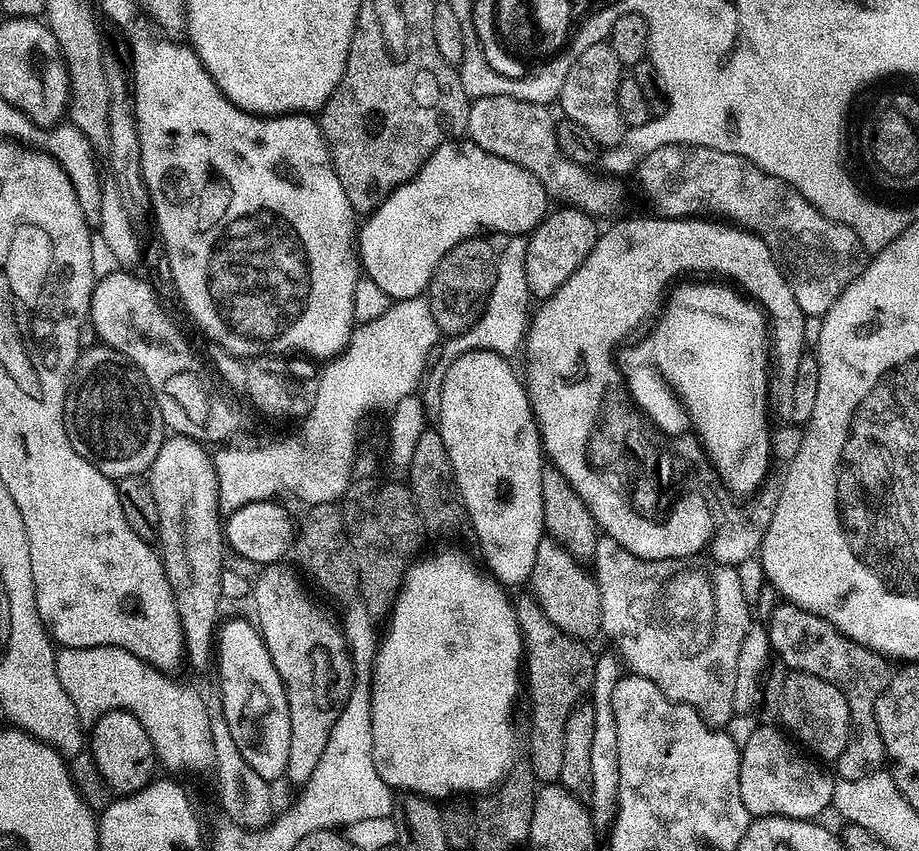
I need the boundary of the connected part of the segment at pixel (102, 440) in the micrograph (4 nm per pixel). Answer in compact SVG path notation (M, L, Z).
M107 346L81 351L68 382L64 425L74 450L116 482L147 473L166 439L164 419L144 375Z

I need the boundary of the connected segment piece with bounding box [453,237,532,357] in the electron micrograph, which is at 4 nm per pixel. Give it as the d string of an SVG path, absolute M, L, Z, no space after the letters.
M512 237L504 250L499 253L496 264L494 288L491 291L487 306L478 322L470 331L455 337L455 353L469 352L474 349L488 349L501 356L511 357L521 349L527 327L530 323L532 295L526 279L526 244L523 237Z

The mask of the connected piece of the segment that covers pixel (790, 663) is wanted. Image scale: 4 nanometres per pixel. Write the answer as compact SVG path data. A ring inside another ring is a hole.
M780 602L780 605L773 610L772 617L766 620L766 627L773 653L782 661L785 669L794 672L809 672L823 680L831 680L832 683L840 687L846 702L850 706L850 714L852 715L850 735L852 735L852 741L845 748L841 747L839 749L834 760L837 772L835 772L835 775L842 780L857 780L881 771L886 764L886 753L884 751L884 739L876 725L876 703L880 695L886 690L890 679L889 661L880 653L854 642L848 636L844 636L830 622L826 622L822 618L818 618L814 614L787 602Z

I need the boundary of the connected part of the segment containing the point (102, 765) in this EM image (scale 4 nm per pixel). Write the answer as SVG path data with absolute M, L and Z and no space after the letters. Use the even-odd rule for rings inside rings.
M107 712L95 721L90 728L90 751L105 783L116 794L141 792L152 783L152 771L158 768L156 751L146 730L142 730L142 722L129 712Z

